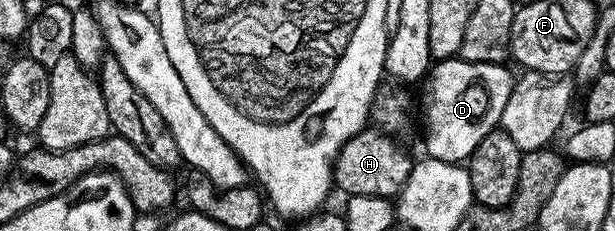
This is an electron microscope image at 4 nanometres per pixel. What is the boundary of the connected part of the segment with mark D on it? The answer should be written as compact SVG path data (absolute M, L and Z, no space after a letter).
M456 55L439 59L432 64L423 89L423 141L427 144L426 156L442 161L463 163L471 156L471 152L493 131L503 120L505 103L509 103L509 95L513 91L516 78L511 77L506 64L494 65L488 61L464 61Z

